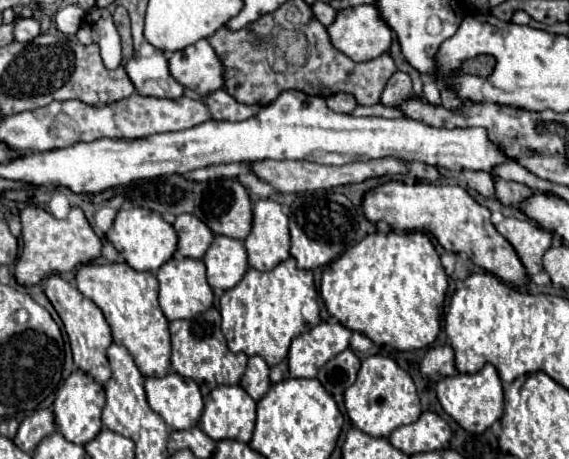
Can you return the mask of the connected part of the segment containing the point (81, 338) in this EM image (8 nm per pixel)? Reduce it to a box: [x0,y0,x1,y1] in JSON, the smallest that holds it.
[45,274,113,384]

